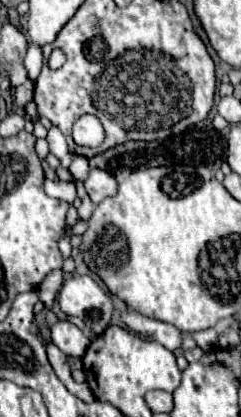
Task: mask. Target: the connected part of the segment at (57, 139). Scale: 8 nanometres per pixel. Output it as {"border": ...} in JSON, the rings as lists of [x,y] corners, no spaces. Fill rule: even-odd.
{"border":[[[53,126],[53,128],[49,130],[49,134],[47,134],[47,142],[49,142],[51,154],[55,154],[55,156],[61,160],[61,166],[69,166],[73,154],[69,152],[67,142],[65,142],[65,136],[59,132],[59,128]]]}

